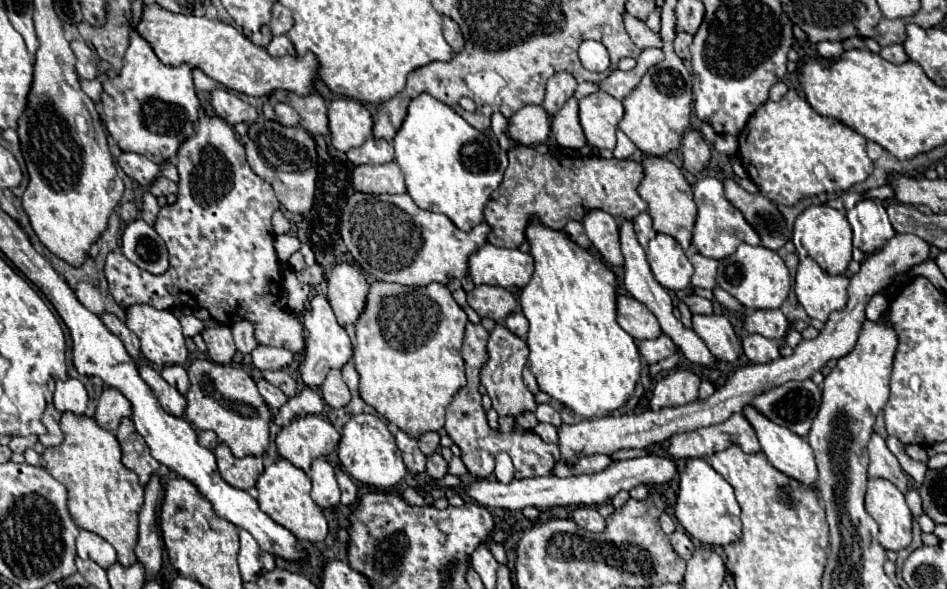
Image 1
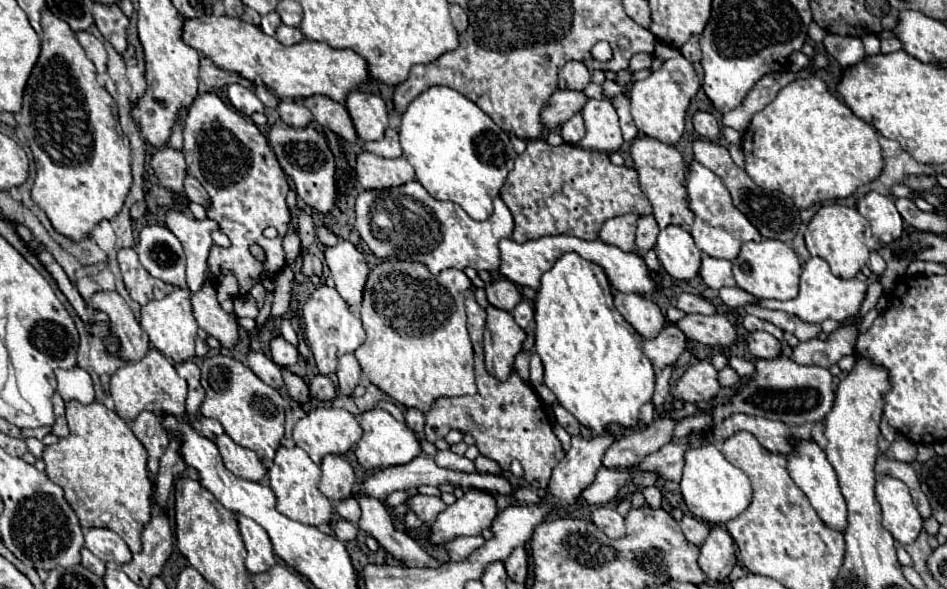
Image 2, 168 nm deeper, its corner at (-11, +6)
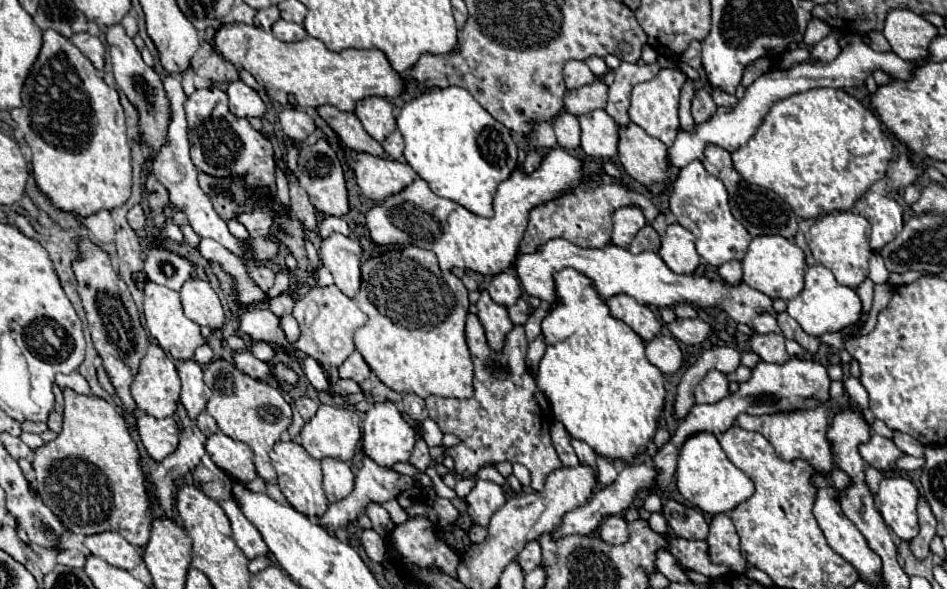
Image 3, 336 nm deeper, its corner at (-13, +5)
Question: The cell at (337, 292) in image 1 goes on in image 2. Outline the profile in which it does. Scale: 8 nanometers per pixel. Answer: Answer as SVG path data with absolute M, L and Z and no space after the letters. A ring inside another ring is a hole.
M341 240L337 246L325 250L325 262L335 280L335 288L341 298L351 306L361 306L363 286L367 282L369 266L363 254L347 240Z

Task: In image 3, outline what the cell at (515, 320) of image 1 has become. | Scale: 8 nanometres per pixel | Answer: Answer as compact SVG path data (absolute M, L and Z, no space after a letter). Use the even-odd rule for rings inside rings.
M517 299L517 303L509 307L509 317L511 317L513 325L525 325L529 315L531 315L531 307L525 299Z

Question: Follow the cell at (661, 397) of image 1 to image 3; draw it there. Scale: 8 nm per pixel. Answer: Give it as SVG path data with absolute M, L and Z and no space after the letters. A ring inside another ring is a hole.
M709 371L695 387L697 403L717 403L729 395L729 379L721 371Z

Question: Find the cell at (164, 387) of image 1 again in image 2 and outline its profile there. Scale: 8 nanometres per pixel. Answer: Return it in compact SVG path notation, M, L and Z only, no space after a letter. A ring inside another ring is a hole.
M155 348L139 362L129 362L111 376L111 398L115 400L115 412L123 420L135 420L139 412L169 412L179 418L185 416L187 382L179 378L173 364Z

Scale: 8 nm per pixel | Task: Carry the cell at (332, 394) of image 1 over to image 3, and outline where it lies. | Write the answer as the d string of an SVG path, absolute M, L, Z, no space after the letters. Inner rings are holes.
M359 351L351 353L351 355L345 359L345 363L339 367L339 377L341 377L341 379L353 379L353 381L361 383L361 381L365 381L369 375L371 375L371 369L369 369L369 365L365 363L365 359L363 359L363 355L361 355Z

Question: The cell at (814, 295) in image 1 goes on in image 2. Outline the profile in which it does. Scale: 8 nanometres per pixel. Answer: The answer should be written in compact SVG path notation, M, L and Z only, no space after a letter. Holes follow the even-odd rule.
M813 256L805 262L803 274L801 274L801 288L799 288L799 296L787 302L779 302L779 300L759 300L757 306L763 308L773 308L773 310L783 310L789 314L799 316L805 322L823 322L825 318L843 322L845 318L853 316L859 312L859 306L865 298L865 290L867 290L867 282L861 282L857 278L839 278L835 276L827 262L819 256Z

